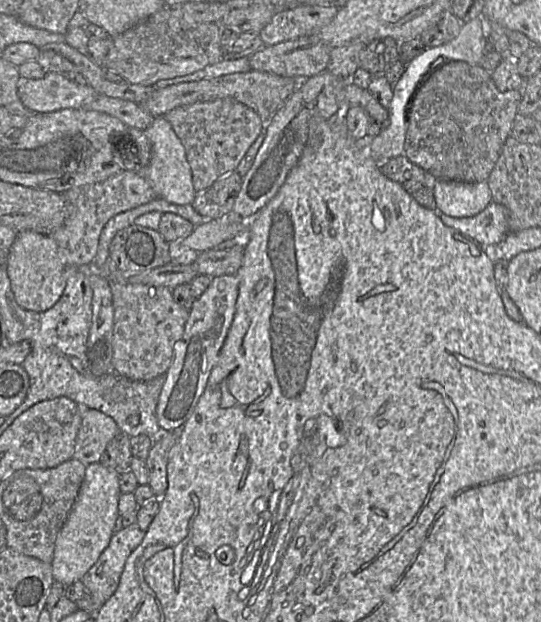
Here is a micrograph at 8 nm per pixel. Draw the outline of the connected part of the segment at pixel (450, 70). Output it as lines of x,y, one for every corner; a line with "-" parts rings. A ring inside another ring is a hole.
464,61
447,62
431,76
407,106
404,155
438,180
487,182
506,140
511,136
522,97
523,89
500,92
491,73
480,65
470,65

